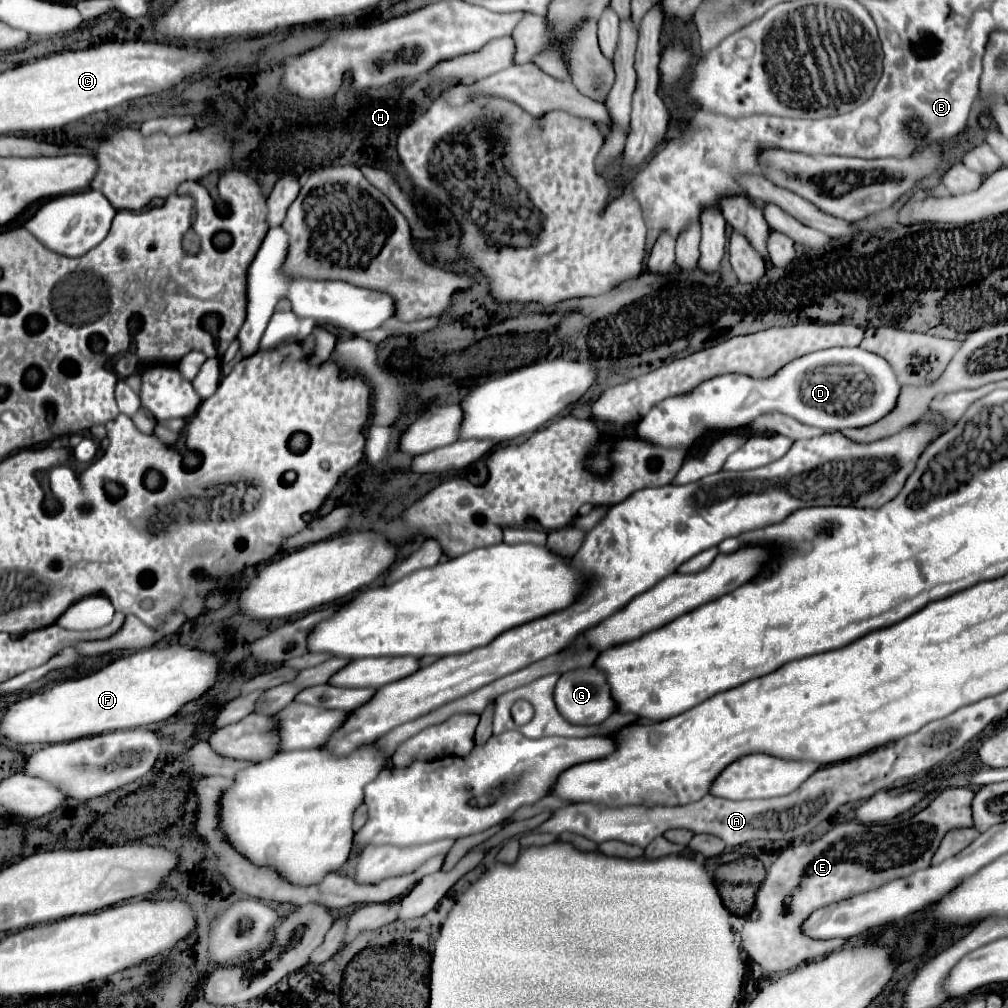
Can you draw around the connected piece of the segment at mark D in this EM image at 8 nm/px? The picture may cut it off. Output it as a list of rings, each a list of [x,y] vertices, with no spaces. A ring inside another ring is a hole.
[[[835,347],[835,349],[823,349],[809,355],[803,355],[791,363],[787,363],[781,371],[777,371],[769,379],[751,379],[747,375],[719,375],[715,379],[703,381],[695,391],[679,397],[669,397],[655,405],[647,417],[641,419],[637,425],[637,437],[639,439],[653,439],[653,443],[659,443],[659,447],[683,447],[689,451],[703,435],[715,433],[715,431],[735,431],[743,427],[745,423],[751,423],[755,417],[779,411],[803,425],[819,427],[825,431],[843,431],[851,427],[867,427],[887,411],[895,409],[897,397],[899,397],[901,385],[895,377],[895,371],[891,365],[869,351],[863,351],[861,347]]]

